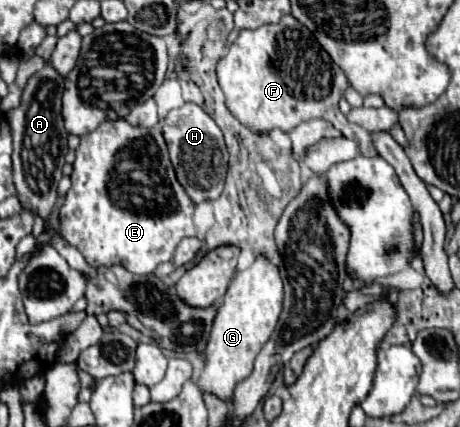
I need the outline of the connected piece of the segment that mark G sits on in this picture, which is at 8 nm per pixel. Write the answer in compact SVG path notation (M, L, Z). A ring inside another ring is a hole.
M258 256L248 270L238 272L234 276L224 296L224 302L214 318L210 340L204 352L206 364L196 382L204 394L214 394L226 402L234 398L234 386L252 374L254 360L260 348L268 342L270 334L276 328L276 322L282 312L282 298L284 292L280 272L264 256Z

